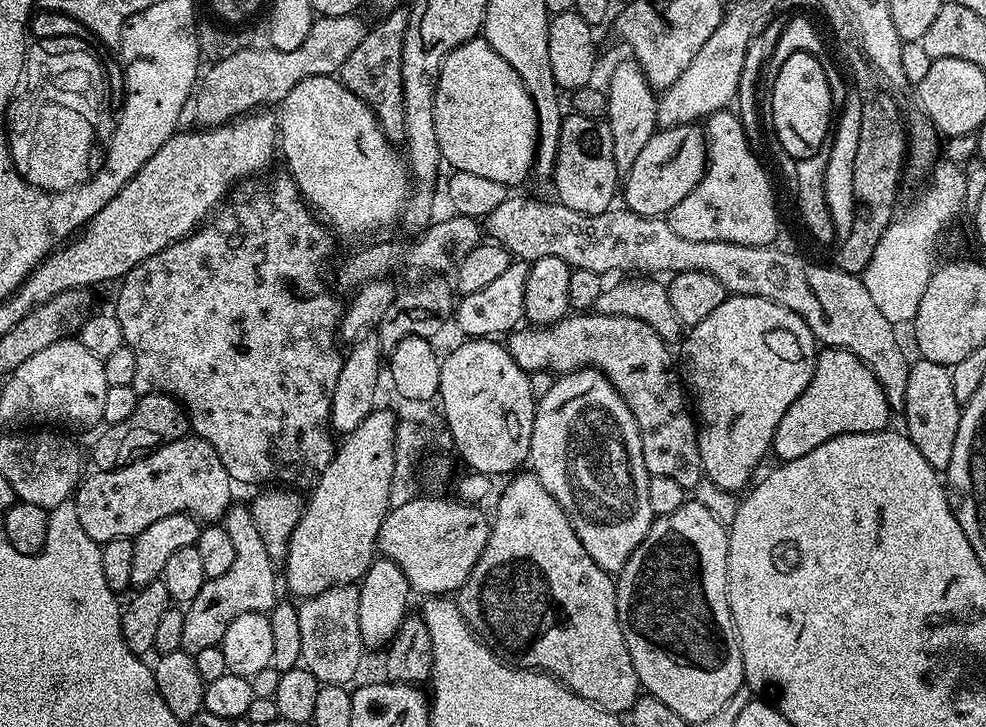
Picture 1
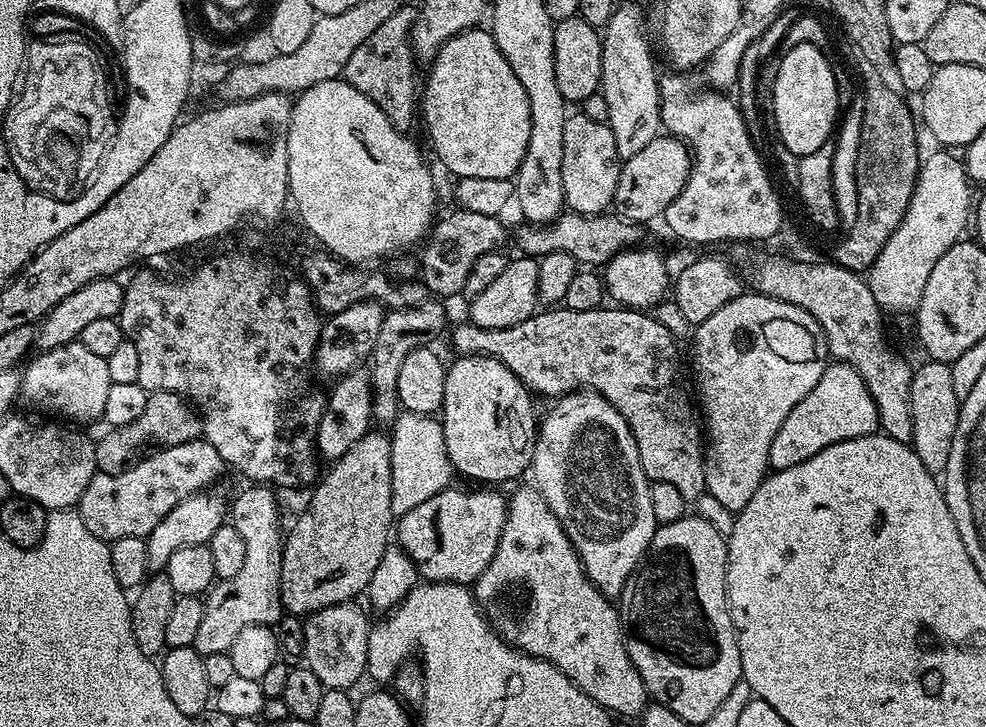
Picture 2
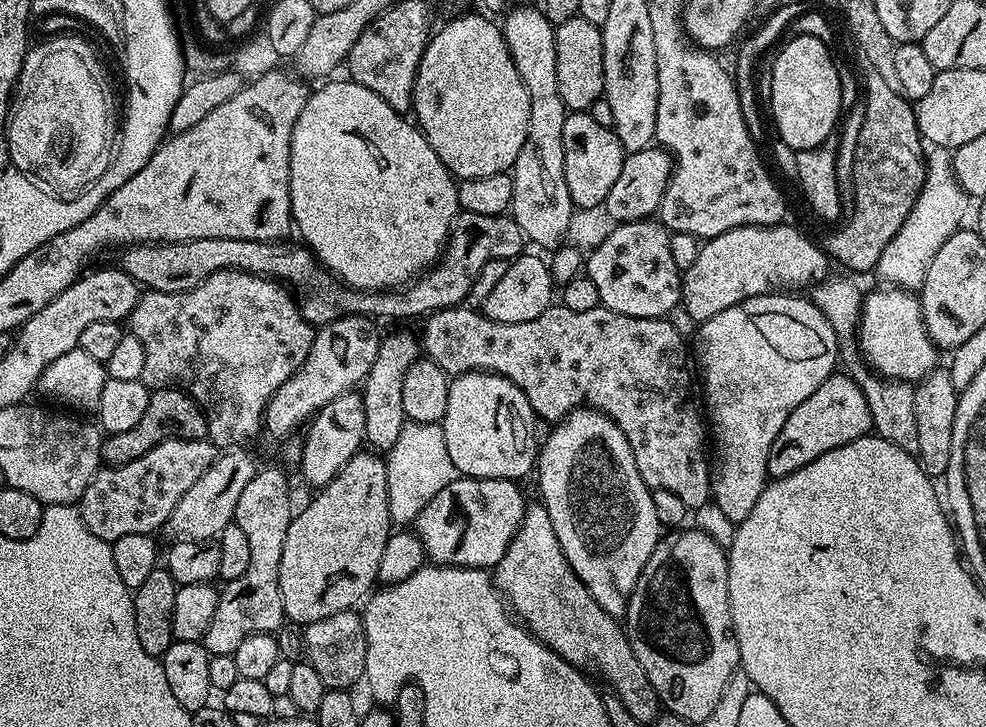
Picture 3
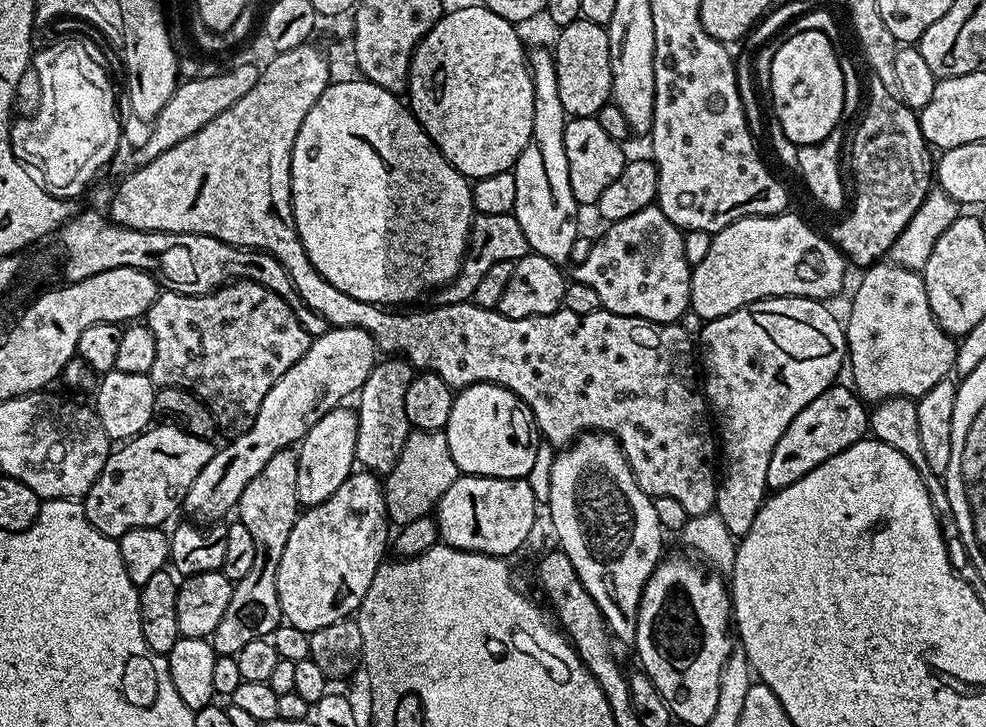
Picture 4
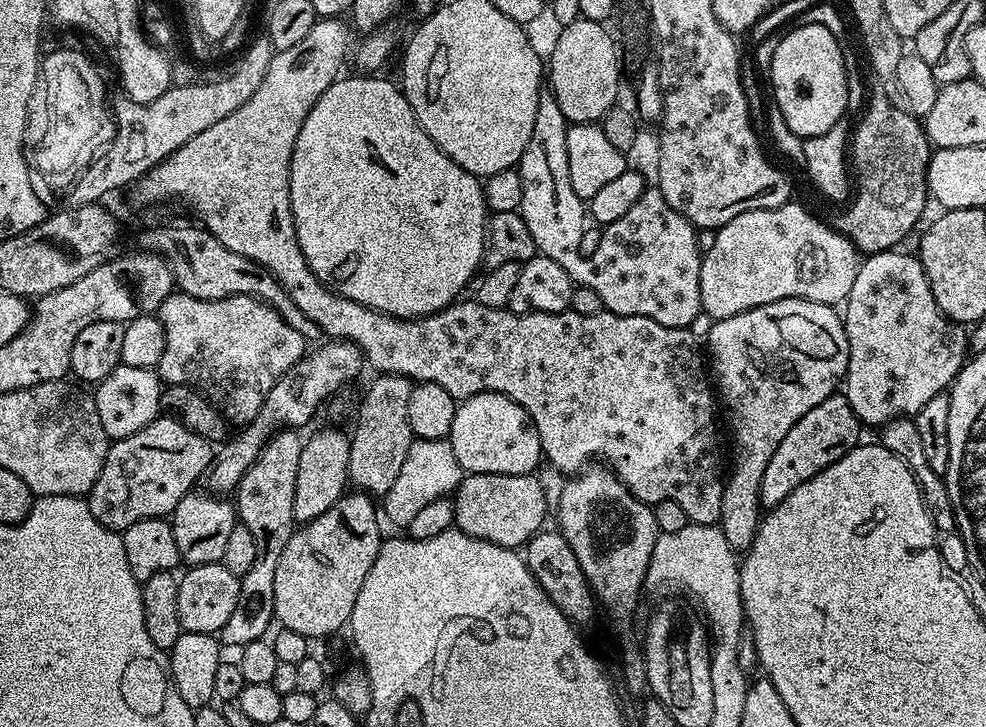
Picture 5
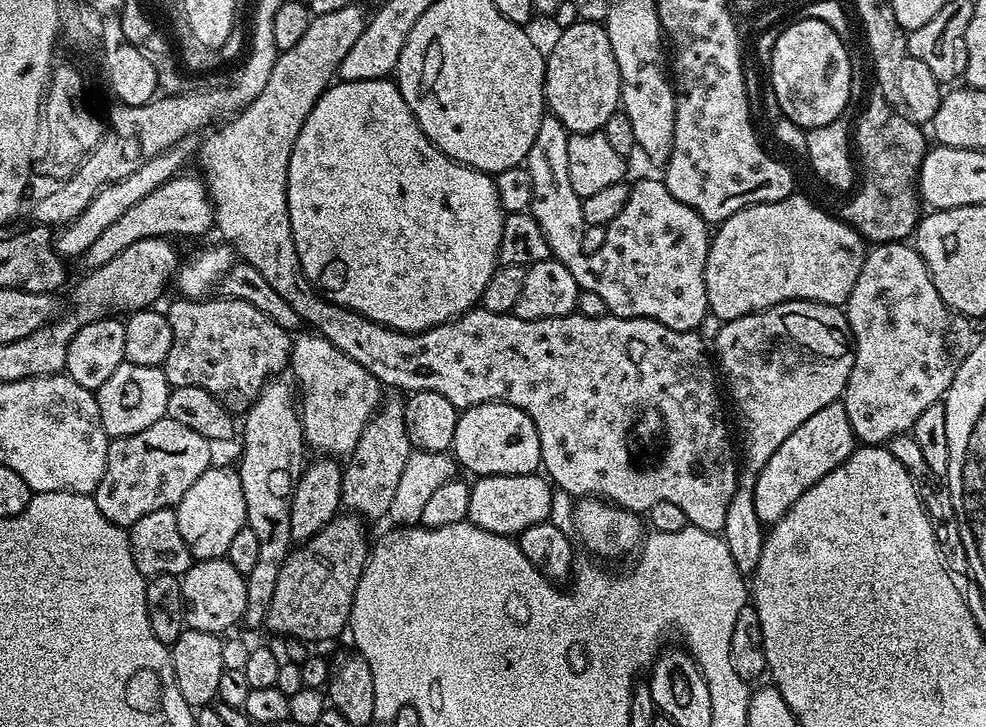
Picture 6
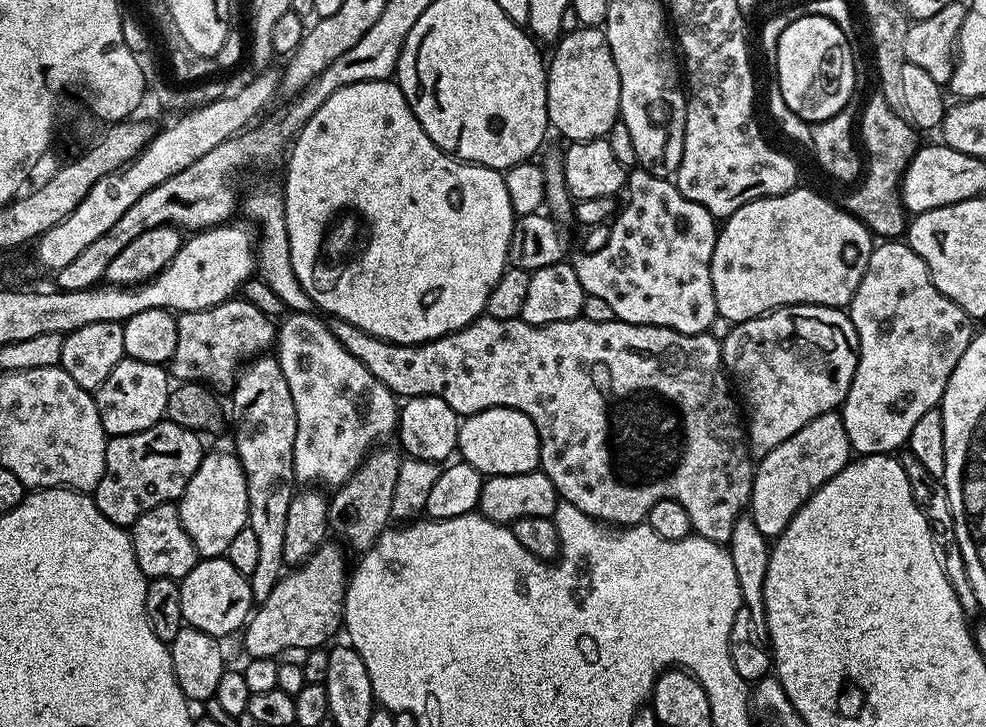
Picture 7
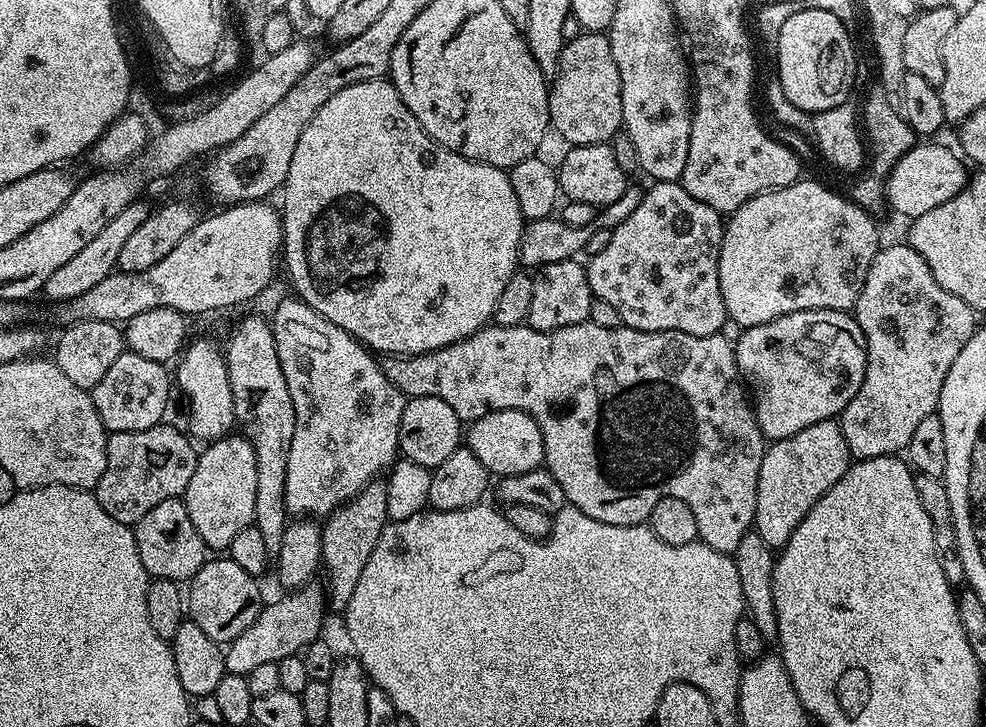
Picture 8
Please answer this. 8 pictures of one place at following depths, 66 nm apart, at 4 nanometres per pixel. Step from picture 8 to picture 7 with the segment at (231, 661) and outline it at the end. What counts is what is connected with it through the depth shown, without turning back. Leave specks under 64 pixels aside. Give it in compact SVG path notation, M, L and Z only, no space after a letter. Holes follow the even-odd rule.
M331 542L321 544L277 582L270 598L259 601L242 632L247 655L257 660L279 657L279 652L287 648L325 647L329 643L327 640L341 631L349 575L350 562L348 564L343 550Z

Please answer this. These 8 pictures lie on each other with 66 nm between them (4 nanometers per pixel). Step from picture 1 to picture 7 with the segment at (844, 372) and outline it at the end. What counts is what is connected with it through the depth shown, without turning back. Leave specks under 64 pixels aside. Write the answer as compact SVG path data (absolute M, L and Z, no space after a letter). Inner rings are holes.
M839 411L827 412L802 426L798 434L790 434L782 446L770 450L759 457L752 474L752 493L748 499L747 511L752 517L754 526L762 534L775 538L786 530L790 518L822 485L830 482L838 470L850 463L853 455L850 438L846 438L846 426Z

